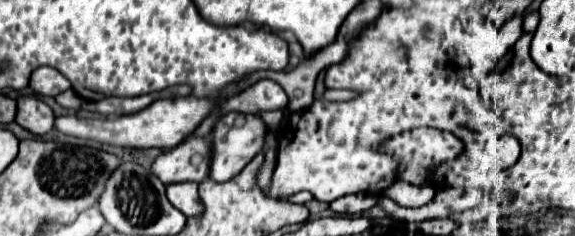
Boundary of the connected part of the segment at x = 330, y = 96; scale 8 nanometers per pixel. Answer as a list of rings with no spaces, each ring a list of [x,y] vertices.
[[[326,90],[326,94],[324,94],[326,100],[352,100],[356,96],[358,96],[358,92],[354,92],[354,90]]]

